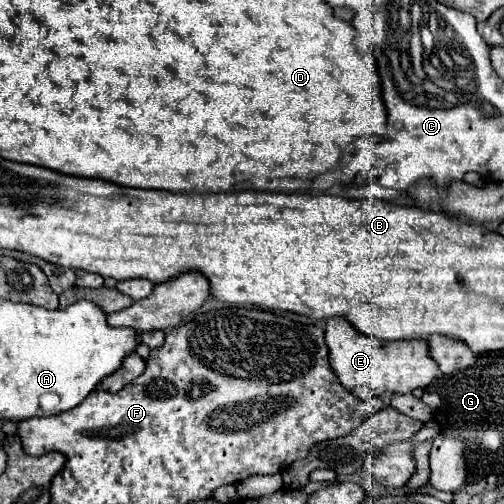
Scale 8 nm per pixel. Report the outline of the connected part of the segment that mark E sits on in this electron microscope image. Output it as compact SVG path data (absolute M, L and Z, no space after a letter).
M329 318L325 326L325 344L329 348L329 364L339 382L353 392L359 400L375 400L385 392L407 394L417 388L429 386L437 368L427 356L425 340L397 340L383 342L357 332L345 318Z

